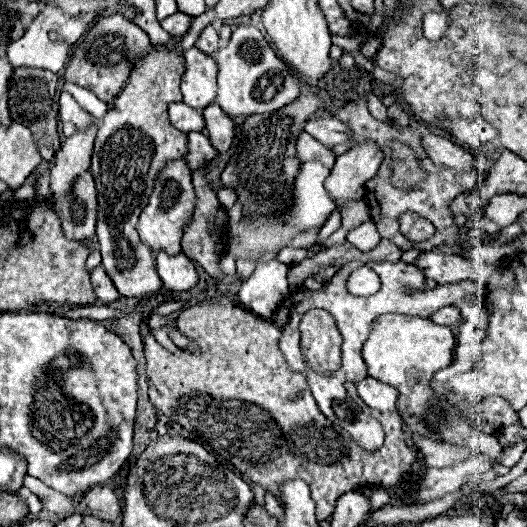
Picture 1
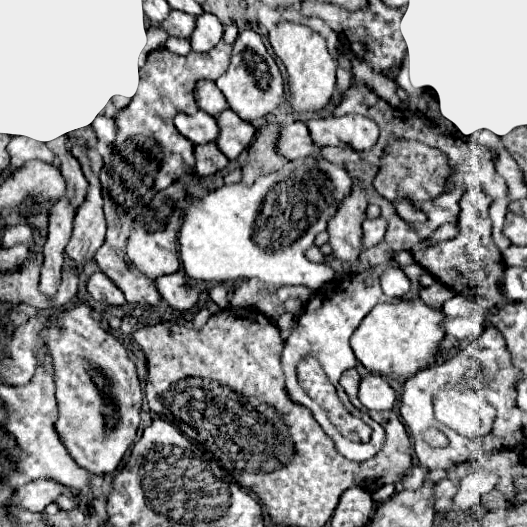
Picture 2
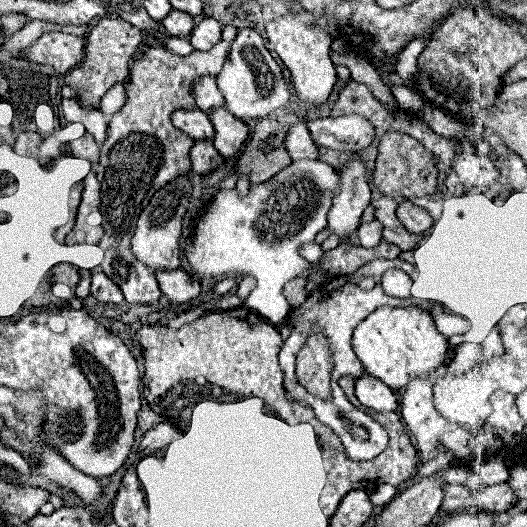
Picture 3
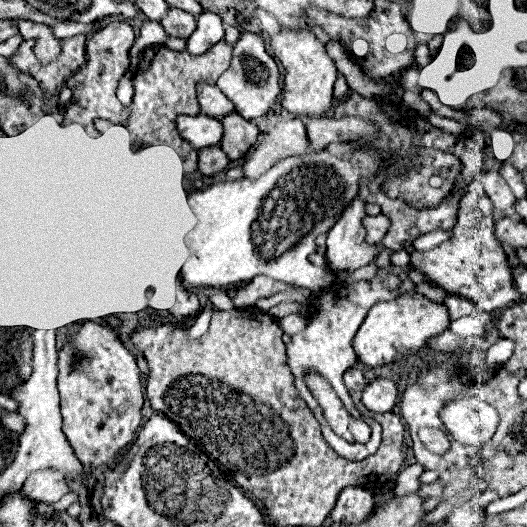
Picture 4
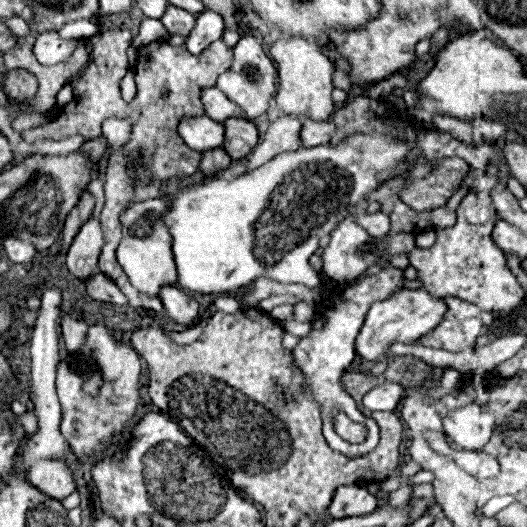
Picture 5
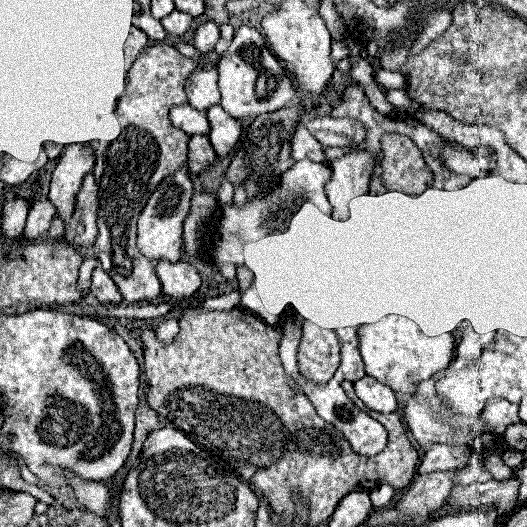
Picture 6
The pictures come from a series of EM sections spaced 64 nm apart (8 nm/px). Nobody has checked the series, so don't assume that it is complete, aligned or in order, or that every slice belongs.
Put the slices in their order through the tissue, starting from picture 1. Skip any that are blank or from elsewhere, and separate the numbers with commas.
1, 6, 3, 2, 4, 5

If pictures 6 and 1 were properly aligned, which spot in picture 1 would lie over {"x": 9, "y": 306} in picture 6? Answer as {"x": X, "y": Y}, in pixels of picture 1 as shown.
{"x": 9, "y": 306}

